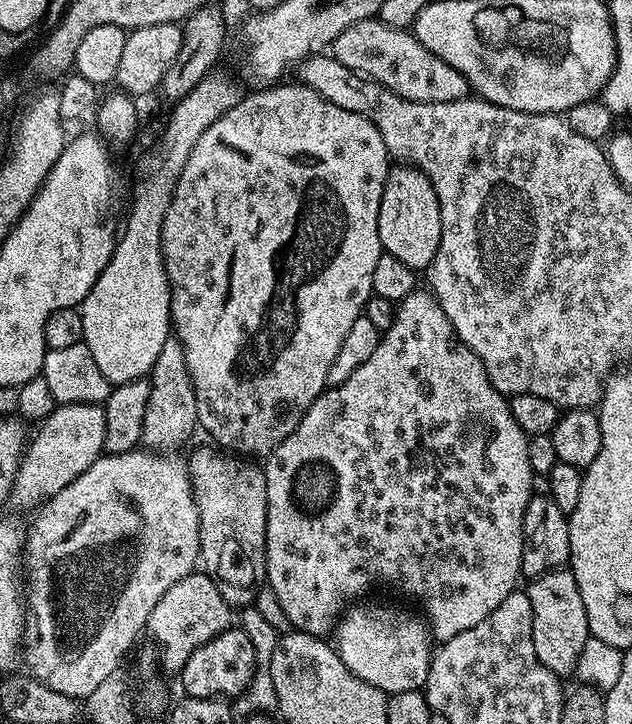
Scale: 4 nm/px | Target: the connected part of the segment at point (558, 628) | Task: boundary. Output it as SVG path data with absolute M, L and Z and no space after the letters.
M562 567L533 576L527 584L530 610L534 610L534 654L538 654L538 662L554 675L571 677L578 666L582 646L586 646L590 635L586 606L582 606L582 594L578 594L578 582L574 582L574 574L567 567Z

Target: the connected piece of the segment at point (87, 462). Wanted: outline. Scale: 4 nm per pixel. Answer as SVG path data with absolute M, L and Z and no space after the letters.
M72 403L57 405L51 414L41 421L37 427L38 432L34 432L24 456L21 457L18 474L15 475L14 486L8 496L7 505L16 510L24 509L33 511L44 504L54 494L58 494L59 490L64 490L74 479L78 478L97 460L103 453L105 442L106 418L103 405L88 403Z

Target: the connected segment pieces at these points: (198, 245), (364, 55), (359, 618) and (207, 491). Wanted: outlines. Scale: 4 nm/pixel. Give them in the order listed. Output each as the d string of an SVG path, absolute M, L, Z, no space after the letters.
M277 82L252 90L249 96L247 93L198 138L177 178L161 230L161 254L171 292L171 327L186 354L186 366L196 395L197 425L205 428L221 449L232 454L253 452L261 458L271 454L296 429L308 407L320 397L328 384L330 362L334 362L354 318L362 315L368 299L374 294L374 266L382 251L378 238L378 210L390 167L388 147L382 142L382 134L374 122L362 118L362 114L354 114L354 110L342 110L342 106L326 102L326 98L305 84L288 83Z
M378 18L346 26L346 30L342 30L342 34L338 34L330 45L330 55L342 62L342 66L414 102L462 100L470 92L466 78L458 74L454 66L442 62L442 58L430 54L430 50L426 50L426 46L422 46L422 42L418 42L411 31L391 28Z
M359 604L349 607L341 615L334 629L334 647L342 662L355 676L362 678L362 682L370 682L370 686L386 694L423 689L434 655L434 641L425 617L415 616L404 608L387 608L384 604Z
M200 448L187 457L192 493L198 506L200 560L203 571L216 583L228 605L248 606L266 580L266 478L259 463L247 464L244 461L247 459L212 448Z

